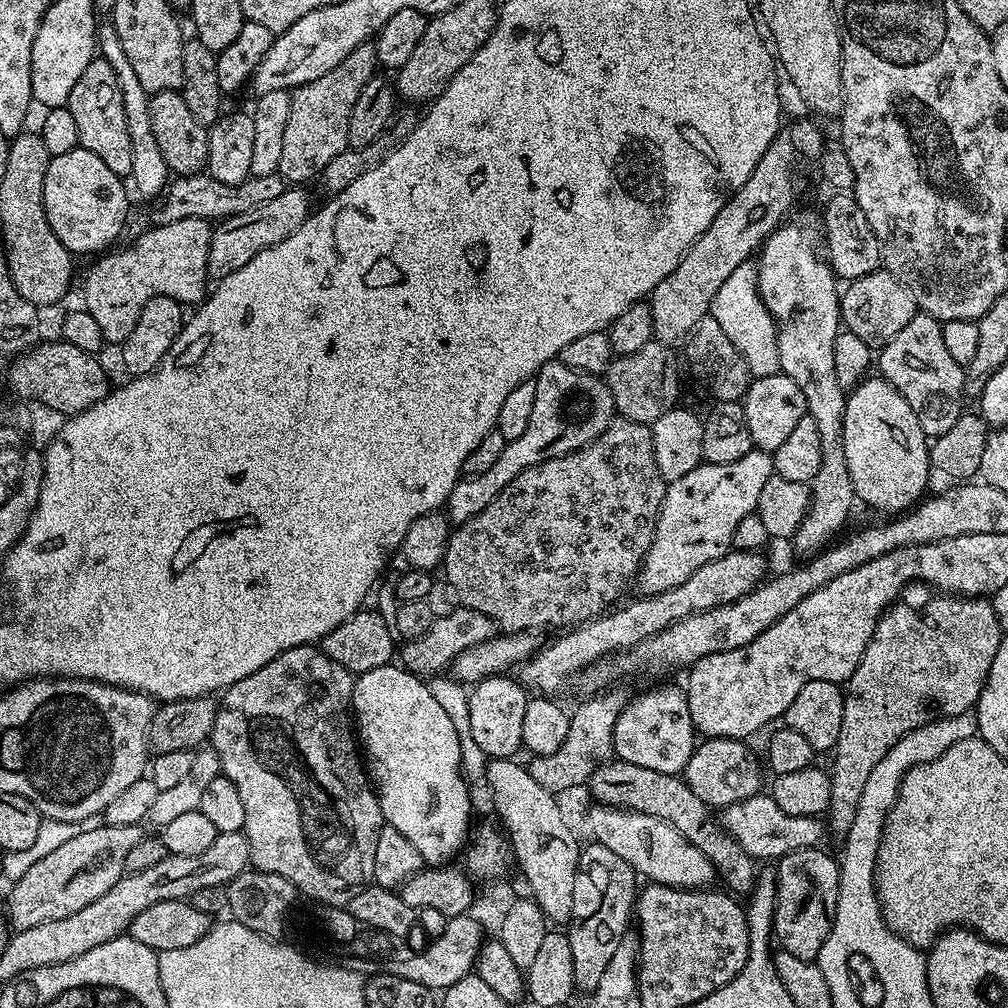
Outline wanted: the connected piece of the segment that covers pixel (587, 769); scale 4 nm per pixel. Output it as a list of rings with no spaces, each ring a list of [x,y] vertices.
[[[615,688],[601,691],[599,694],[588,698],[592,700],[584,700],[576,709],[571,709],[570,730],[566,734],[566,742],[562,742],[562,746],[558,746],[558,750],[554,750],[554,754],[532,756],[529,759],[530,762],[527,761],[526,767],[530,778],[534,778],[538,782],[538,786],[546,786],[546,790],[550,790],[553,794],[561,794],[560,792],[566,791],[567,788],[576,788],[579,784],[580,787],[587,785],[588,779],[594,774],[594,770],[613,759],[614,722],[618,722],[618,714],[630,699],[629,693],[626,694],[622,689]]]

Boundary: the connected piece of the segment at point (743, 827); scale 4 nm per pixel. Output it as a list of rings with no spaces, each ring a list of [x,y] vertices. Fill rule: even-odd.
[[[771,794],[752,796],[738,804],[732,804],[723,809],[722,827],[746,850],[746,854],[753,861],[779,861],[780,857],[790,854],[794,850],[815,848],[821,843],[820,839],[826,836],[826,828],[817,817],[786,814],[786,810],[778,807]]]

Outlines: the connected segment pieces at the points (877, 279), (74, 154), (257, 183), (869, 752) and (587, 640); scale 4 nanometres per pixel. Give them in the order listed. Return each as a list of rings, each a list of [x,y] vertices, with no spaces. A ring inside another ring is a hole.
[[[877,270],[851,281],[840,294],[840,319],[847,331],[858,334],[862,342],[883,346],[891,342],[894,334],[916,316],[918,309],[914,294],[898,278],[886,270]]]
[[[77,146],[74,150],[70,150],[66,154],[58,154],[51,157],[46,170],[46,178],[44,179],[44,205],[46,206],[46,218],[50,222],[50,230],[54,230],[54,234],[58,234],[58,238],[62,242],[62,246],[66,246],[68,251],[73,254],[79,252],[96,252],[92,254],[100,254],[105,250],[111,249],[112,244],[124,232],[124,223],[128,220],[128,192],[129,189],[124,189],[125,181],[114,174],[114,170],[110,170],[110,166],[106,166],[106,162],[102,162],[102,158],[97,158],[95,154],[90,154],[90,150]]]
[[[279,172],[274,174],[251,175],[241,184],[218,182],[207,174],[176,176],[162,193],[160,209],[152,216],[153,225],[178,222],[182,218],[202,218],[209,222],[219,222],[234,214],[246,214],[258,206],[266,206],[273,198],[278,198],[286,187],[286,181]],[[164,200],[164,201],[163,201]]]
[[[936,594],[929,604],[921,608],[897,602],[877,620],[874,634],[854,674],[846,682],[842,734],[838,734],[830,767],[830,806],[826,813],[826,828],[831,835],[833,832],[836,838],[843,838],[848,833],[858,810],[858,798],[862,798],[862,789],[870,778],[870,770],[878,766],[886,750],[890,750],[898,738],[910,734],[910,730],[929,720],[957,716],[975,709],[990,674],[990,662],[994,662],[994,654],[998,654],[1001,635],[1000,617],[991,603],[978,596],[963,594]]]
[[[730,550],[722,558],[714,558],[706,562],[706,566],[698,566],[682,586],[674,586],[674,590],[659,592],[653,596],[640,596],[629,602],[625,608],[613,607],[611,610],[583,624],[569,627],[553,644],[539,649],[530,660],[525,660],[518,668],[518,679],[529,689],[537,688],[540,694],[556,694],[567,682],[568,676],[579,677],[584,669],[602,660],[619,654],[666,630],[674,622],[681,620],[694,612],[705,612],[723,604],[732,604],[752,591],[757,584],[765,579],[764,571],[768,564],[764,561],[765,553],[738,552]],[[568,632],[568,633],[567,633]],[[612,652],[612,653],[611,653]],[[532,687],[532,688],[531,688]]]

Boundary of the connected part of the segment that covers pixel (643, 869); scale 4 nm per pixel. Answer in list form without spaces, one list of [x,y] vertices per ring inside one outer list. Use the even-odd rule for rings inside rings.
[[[599,802],[591,805],[588,812],[588,828],[592,831],[591,839],[614,850],[622,862],[626,862],[645,881],[665,884],[671,888],[706,888],[717,879],[718,873],[712,867],[710,858],[690,843],[670,822],[657,816],[631,812],[628,808],[611,808]]]

